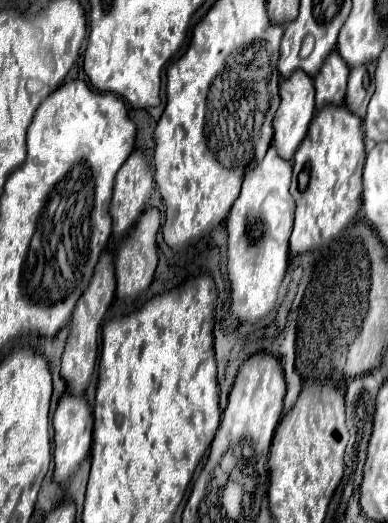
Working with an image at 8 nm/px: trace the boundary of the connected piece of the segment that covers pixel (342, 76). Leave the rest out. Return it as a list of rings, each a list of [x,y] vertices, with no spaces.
[[[333,50],[325,58],[319,74],[313,78],[317,90],[315,94],[317,108],[323,108],[325,104],[343,104],[347,90],[347,74],[349,66],[341,60],[337,50]]]

